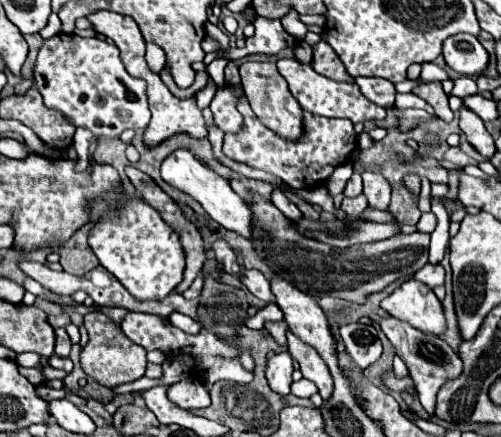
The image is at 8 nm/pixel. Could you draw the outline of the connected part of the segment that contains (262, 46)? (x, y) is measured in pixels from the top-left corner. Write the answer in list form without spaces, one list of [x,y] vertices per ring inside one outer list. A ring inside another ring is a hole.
[[[258,17],[254,21],[256,33],[254,37],[246,39],[246,47],[229,48],[220,53],[213,51],[207,53],[203,62],[209,65],[215,58],[226,57],[231,61],[242,59],[246,55],[252,53],[264,53],[264,55],[276,55],[278,51],[286,49],[286,47],[294,47],[296,39],[292,35],[288,35],[282,29],[282,23],[278,19],[266,19],[266,17]]]

